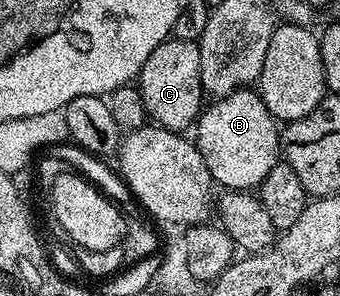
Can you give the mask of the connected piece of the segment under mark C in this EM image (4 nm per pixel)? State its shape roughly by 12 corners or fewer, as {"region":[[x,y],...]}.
{"region":[[166,39],[139,73],[148,119],[185,130],[202,111],[201,50]]}

